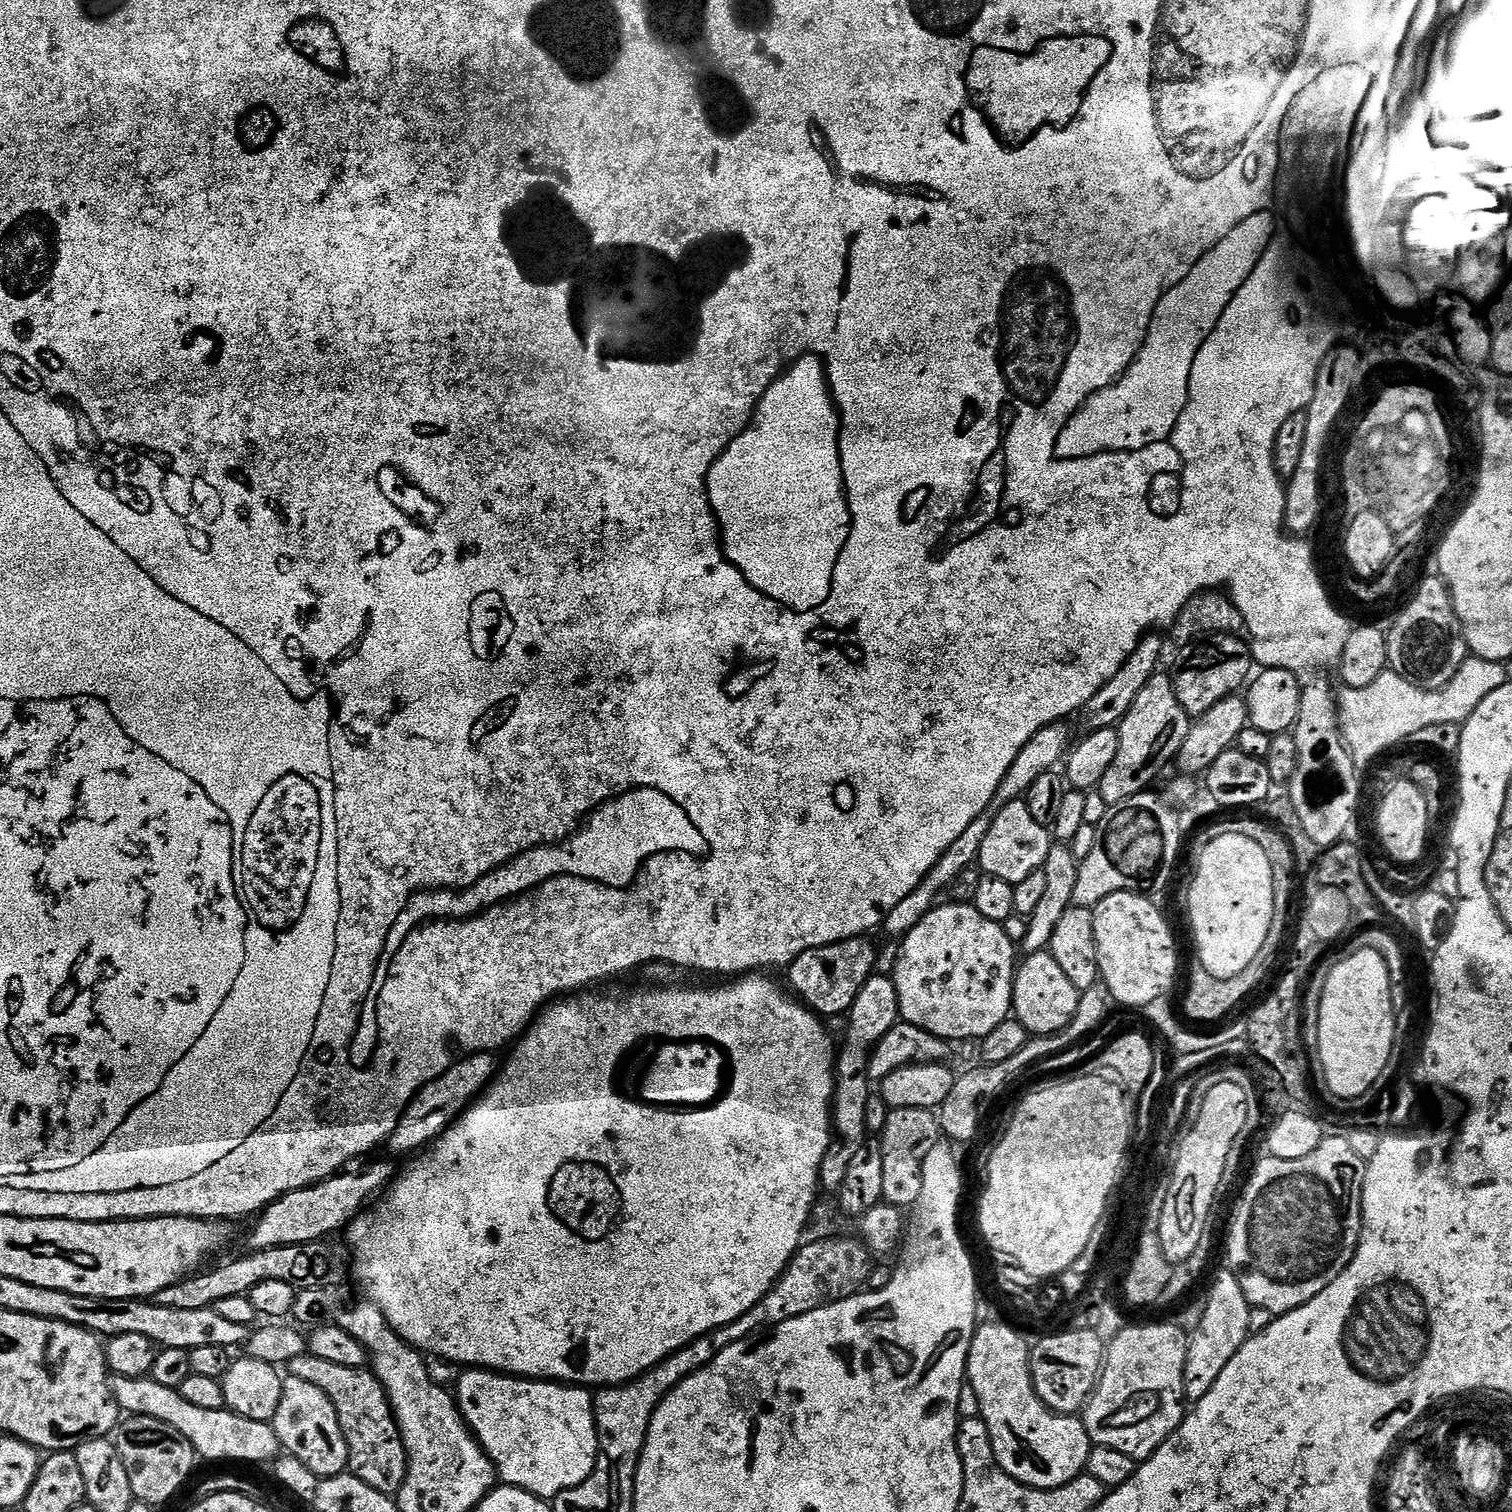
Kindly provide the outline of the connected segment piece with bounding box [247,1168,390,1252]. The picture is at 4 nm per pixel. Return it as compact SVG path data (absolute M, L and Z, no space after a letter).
M372 1168L369 1172L352 1171L348 1170L343 1174L330 1176L326 1180L320 1180L317 1184L310 1184L306 1188L299 1188L284 1196L279 1196L273 1204L268 1205L255 1217L256 1225L248 1232L247 1247L253 1252L261 1252L278 1246L314 1244L331 1237L328 1235L338 1231L339 1228L340 1231L347 1229L348 1225L365 1211L369 1201L390 1180L390 1175L388 1176L384 1168Z

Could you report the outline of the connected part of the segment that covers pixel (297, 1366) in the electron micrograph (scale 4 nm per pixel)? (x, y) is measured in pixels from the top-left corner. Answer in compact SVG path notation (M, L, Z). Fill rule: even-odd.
M311 1355L294 1358L290 1372L293 1376L303 1376L306 1382L314 1382L314 1386L318 1386L318 1390L322 1390L322 1394L334 1402L334 1410L348 1447L348 1472L379 1492L399 1492L408 1469L408 1455L396 1420L392 1417L388 1395L375 1374L367 1367L338 1366L334 1362L326 1362L326 1358Z

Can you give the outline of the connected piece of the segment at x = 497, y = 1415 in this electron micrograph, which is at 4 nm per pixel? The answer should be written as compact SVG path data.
M468 1368L460 1376L460 1381L454 1387L454 1395L460 1412L468 1424L468 1429L472 1431L477 1442L484 1448L484 1453L492 1459L492 1465L496 1468L496 1475L505 1485L521 1488L530 1494L541 1498L555 1498L566 1490L586 1482L586 1478L592 1476L592 1471L596 1465L596 1456L600 1453L600 1443L596 1433L596 1415L594 1414L594 1396L587 1387L575 1384L561 1384L554 1380L526 1380L523 1376L505 1376L503 1372L489 1372L486 1368Z

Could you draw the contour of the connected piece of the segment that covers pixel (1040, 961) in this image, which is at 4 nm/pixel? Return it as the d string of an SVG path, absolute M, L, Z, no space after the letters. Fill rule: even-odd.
M1050 951L1025 955L1019 961L1016 981L1012 987L1014 1019L1022 1022L1022 1026L1026 1026L1032 1036L1055 1036L1076 1016L1080 995L1081 992L1070 982L1070 978L1058 966Z

